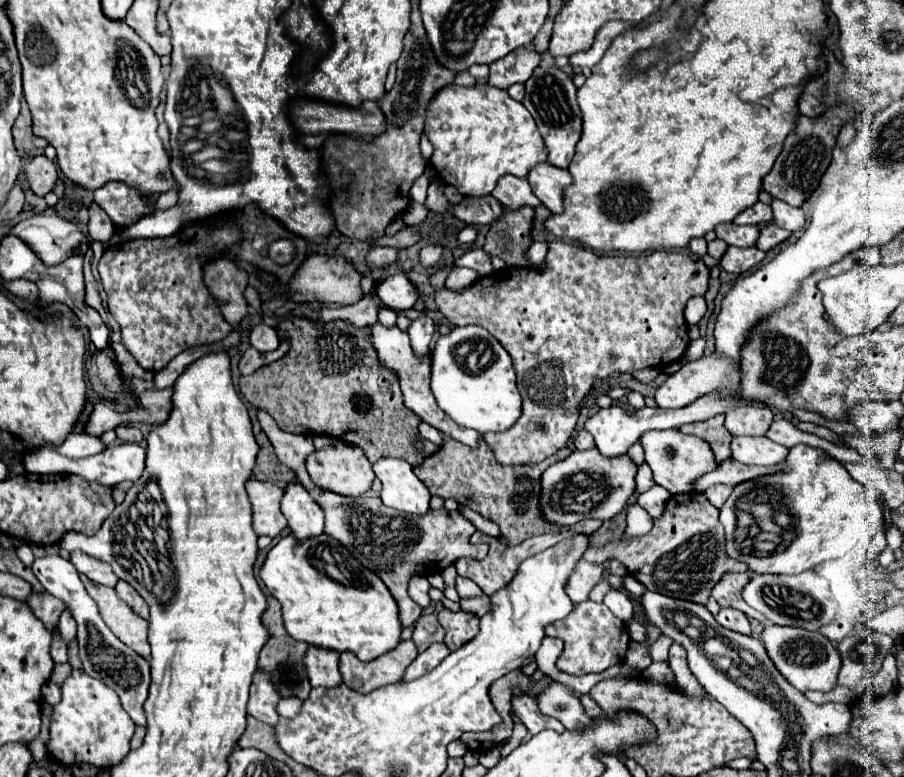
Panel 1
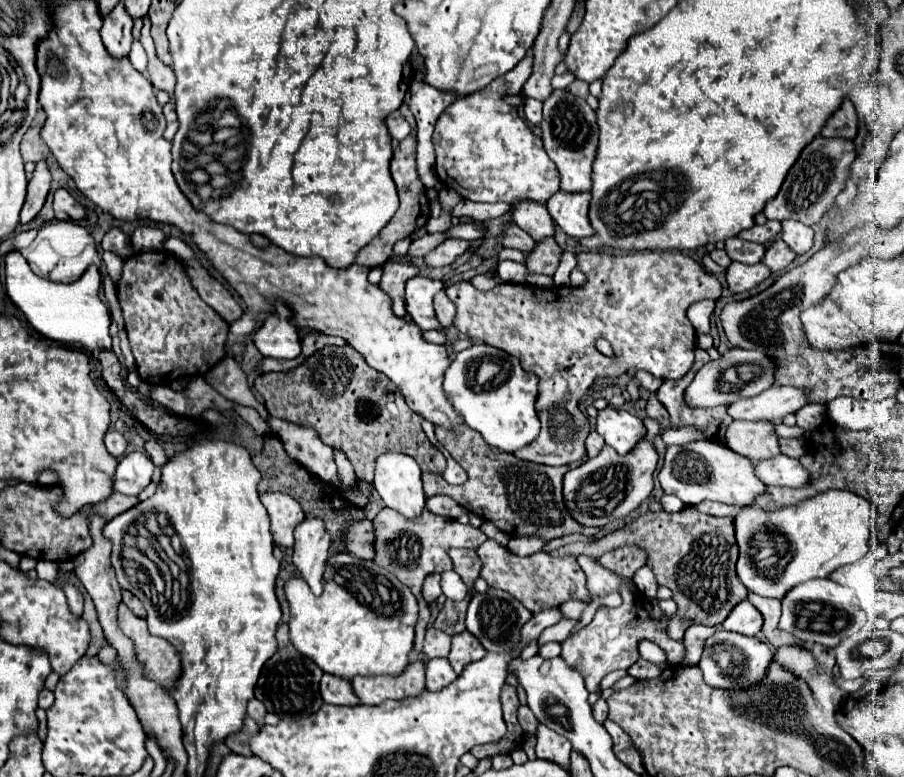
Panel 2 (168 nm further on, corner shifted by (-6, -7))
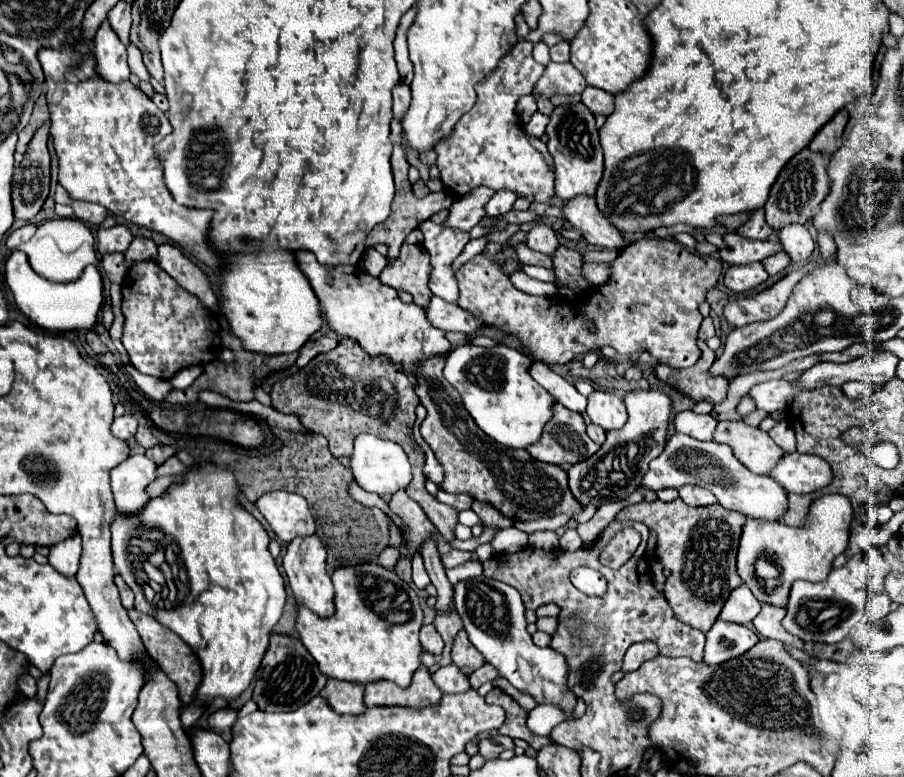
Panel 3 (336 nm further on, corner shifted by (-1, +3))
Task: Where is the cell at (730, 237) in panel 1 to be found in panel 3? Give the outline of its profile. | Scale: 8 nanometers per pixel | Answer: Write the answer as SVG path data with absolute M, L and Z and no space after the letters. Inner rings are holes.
M727 232L723 236L723 240L725 240L725 246L719 250L719 258L727 264L761 262L763 258L781 250L779 242L751 240L751 238L743 238L739 234L733 234L733 232Z

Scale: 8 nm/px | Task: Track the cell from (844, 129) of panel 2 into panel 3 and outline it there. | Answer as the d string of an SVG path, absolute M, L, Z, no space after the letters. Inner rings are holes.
M839 110L811 140L809 148L819 150L819 152L835 152L841 146L841 136L843 136L843 128L847 124L847 110Z

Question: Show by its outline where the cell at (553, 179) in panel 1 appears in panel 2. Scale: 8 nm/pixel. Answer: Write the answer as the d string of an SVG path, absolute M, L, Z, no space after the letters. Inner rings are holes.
M562 190L548 200L548 212L552 220L572 238L580 240L592 236L592 224L588 218L590 194L564 194Z

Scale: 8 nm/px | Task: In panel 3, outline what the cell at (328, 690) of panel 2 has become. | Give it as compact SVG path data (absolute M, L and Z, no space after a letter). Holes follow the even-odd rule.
M329 678L321 696L339 714L361 714L365 710L363 684L351 684L351 682Z

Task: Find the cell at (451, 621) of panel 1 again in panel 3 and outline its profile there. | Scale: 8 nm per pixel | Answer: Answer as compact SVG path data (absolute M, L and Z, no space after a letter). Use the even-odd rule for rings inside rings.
M461 630L461 632L455 636L455 640L453 640L451 660L453 660L453 662L459 666L459 670L461 670L463 674L467 674L467 676L469 676L473 670L477 670L477 668L481 668L481 666L485 664L481 652L469 642L467 632L463 632L463 630Z

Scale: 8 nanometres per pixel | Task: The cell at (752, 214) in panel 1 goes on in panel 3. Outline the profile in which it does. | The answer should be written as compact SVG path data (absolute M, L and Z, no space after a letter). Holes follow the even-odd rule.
M763 208L755 210L751 214L751 218L743 226L737 228L739 236L753 238L753 240L767 240L771 232L773 232L773 228L769 224L765 224L765 212L763 212Z

